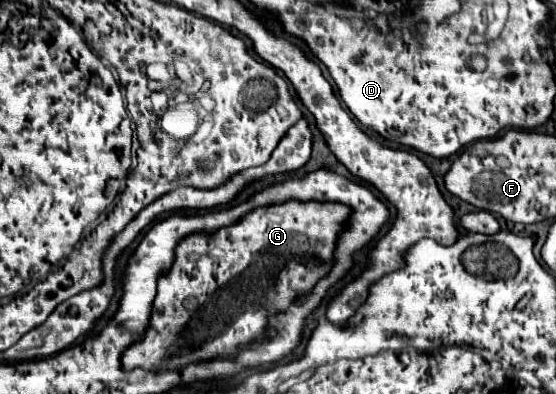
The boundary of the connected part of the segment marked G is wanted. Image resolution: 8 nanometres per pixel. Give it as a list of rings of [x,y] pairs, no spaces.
[[[289,201],[281,207],[261,207],[251,211],[241,223],[217,231],[217,235],[191,235],[191,239],[181,241],[173,267],[165,277],[159,279],[149,331],[141,343],[127,347],[123,355],[123,367],[153,369],[165,365],[167,369],[183,369],[183,365],[193,361],[237,353],[237,345],[253,341],[267,331],[267,317],[273,311],[285,311],[285,305],[289,305],[297,295],[311,291],[313,283],[329,273],[337,235],[343,231],[347,217],[349,207],[339,203]]]

